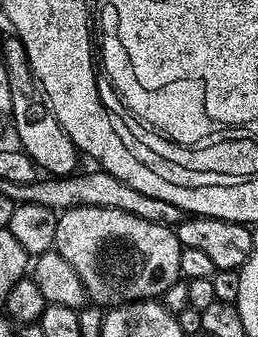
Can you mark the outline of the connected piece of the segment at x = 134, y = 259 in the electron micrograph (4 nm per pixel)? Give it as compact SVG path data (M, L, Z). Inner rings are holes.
M70 207L66 211L61 212L58 217L58 224L56 225L56 241L53 245L53 250L58 251L76 269L76 273L80 277L82 284L86 287L89 302L94 305L121 305L144 299L162 297L165 291L180 279L180 253L182 249L183 245L178 240L177 230L173 226L165 223L144 221L144 217L136 217L132 213L124 213L120 209L108 209L107 207Z

